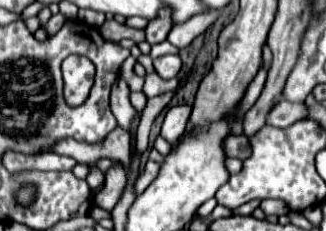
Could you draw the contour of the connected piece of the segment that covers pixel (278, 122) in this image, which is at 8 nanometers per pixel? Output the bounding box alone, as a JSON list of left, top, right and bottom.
[266,101,306,127]

